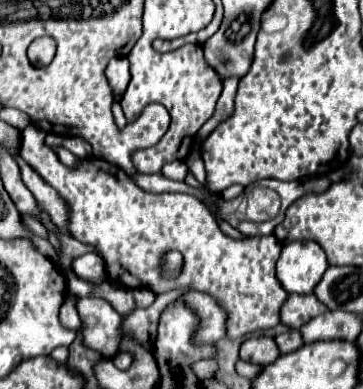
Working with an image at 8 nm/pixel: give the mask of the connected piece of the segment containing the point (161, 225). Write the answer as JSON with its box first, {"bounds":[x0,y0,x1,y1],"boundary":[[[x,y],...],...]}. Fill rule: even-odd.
{"bounds":[19,124,289,340],"boundary":[[[33,124],[21,132],[21,138],[19,156],[65,200],[69,206],[67,230],[75,240],[97,248],[113,284],[149,288],[157,296],[177,288],[201,290],[225,308],[229,340],[281,322],[279,312],[289,294],[275,274],[275,262],[283,248],[275,236],[243,238],[241,242],[227,238],[207,206],[193,194],[149,194],[135,186],[125,170],[97,158],[87,158],[77,170],[71,170],[43,144],[45,132]],[[165,250],[179,250],[185,256],[183,272],[175,280],[159,276],[159,258]]]}

